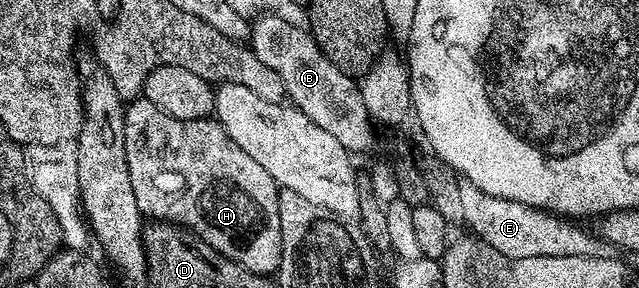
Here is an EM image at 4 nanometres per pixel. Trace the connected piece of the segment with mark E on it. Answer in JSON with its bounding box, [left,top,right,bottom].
[459,180,618,260]

